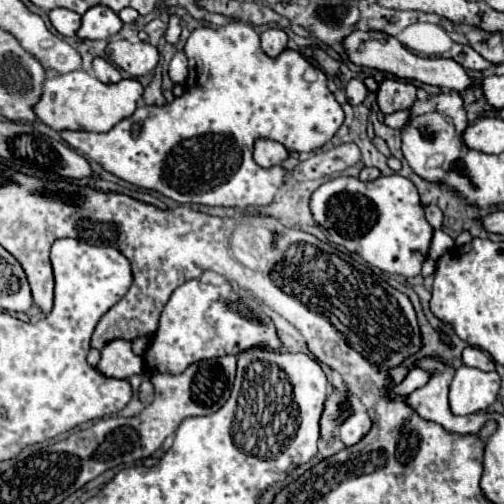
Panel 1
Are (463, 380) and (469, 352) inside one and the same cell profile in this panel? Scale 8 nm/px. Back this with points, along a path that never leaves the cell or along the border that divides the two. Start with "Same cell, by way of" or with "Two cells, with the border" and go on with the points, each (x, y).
Two cells, with the border (464, 364), (469, 365), (470, 367), (481, 369), (485, 372), (496, 370)

